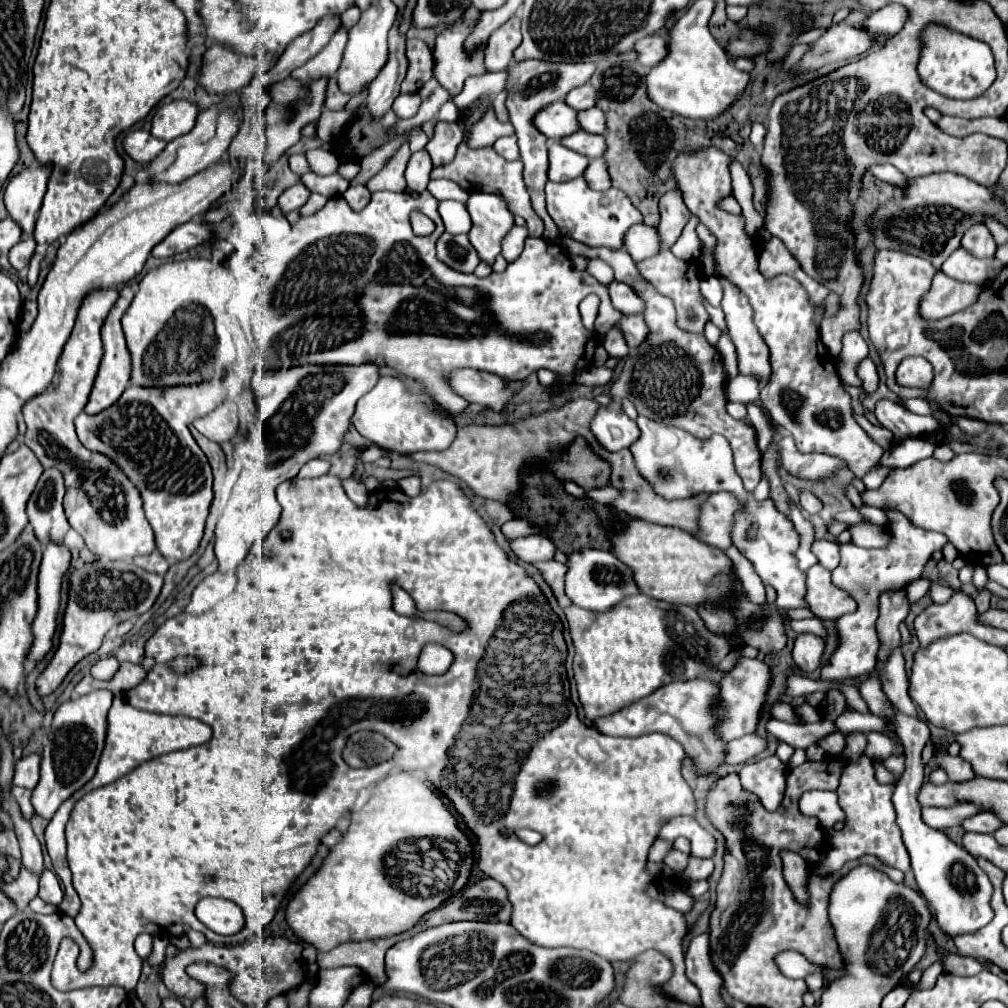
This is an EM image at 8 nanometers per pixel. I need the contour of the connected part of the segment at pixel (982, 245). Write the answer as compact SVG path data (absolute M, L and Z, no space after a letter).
M975 223L961 239L961 247L965 247L967 251L971 251L977 257L993 257L997 243L993 239L993 235L989 233L989 229L981 223Z

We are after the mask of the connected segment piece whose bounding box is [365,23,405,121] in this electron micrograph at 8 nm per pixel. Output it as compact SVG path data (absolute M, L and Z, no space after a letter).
M395 23L389 31L389 59L369 85L369 97L365 99L371 121L379 121L391 109L393 99L399 95L397 83L401 83L401 75L405 75L405 37L397 33Z

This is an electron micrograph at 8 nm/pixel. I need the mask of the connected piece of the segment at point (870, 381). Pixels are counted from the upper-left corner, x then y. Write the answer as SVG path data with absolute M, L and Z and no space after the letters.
M870 357L861 359L857 365L857 377L861 379L862 388L865 393L873 393L879 384L879 376L875 363Z

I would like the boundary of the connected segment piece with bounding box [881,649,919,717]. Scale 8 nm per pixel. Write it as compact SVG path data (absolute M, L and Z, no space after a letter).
M901 649L893 651L893 655L889 655L887 665L881 669L881 677L883 677L883 691L885 691L887 699L893 703L893 707L899 713L905 713L909 717L919 717L919 711L907 693L909 683L907 683L905 661L901 655Z

